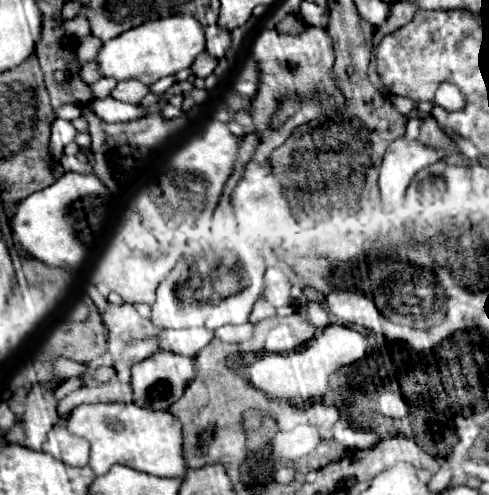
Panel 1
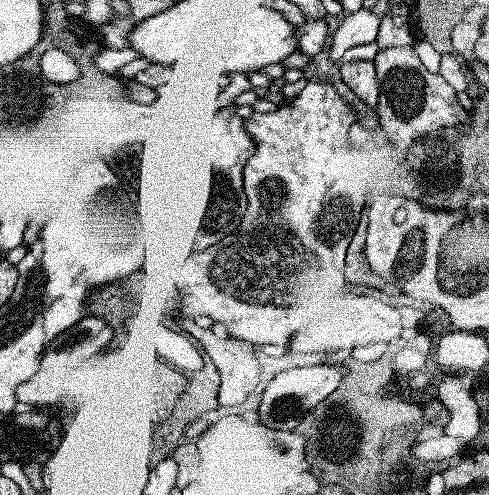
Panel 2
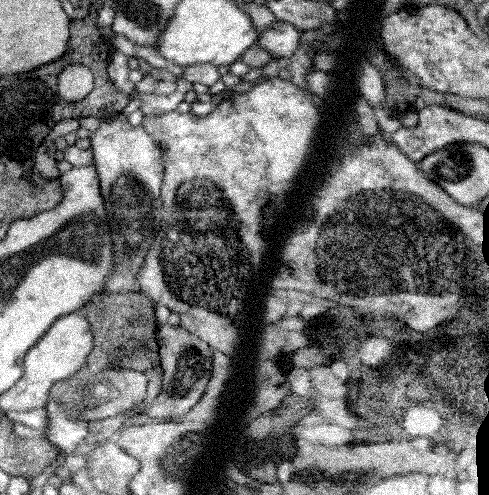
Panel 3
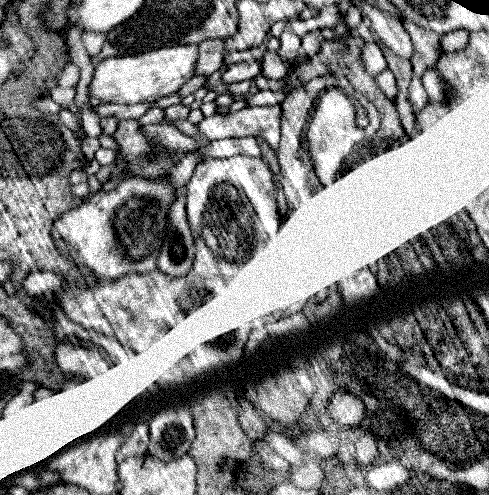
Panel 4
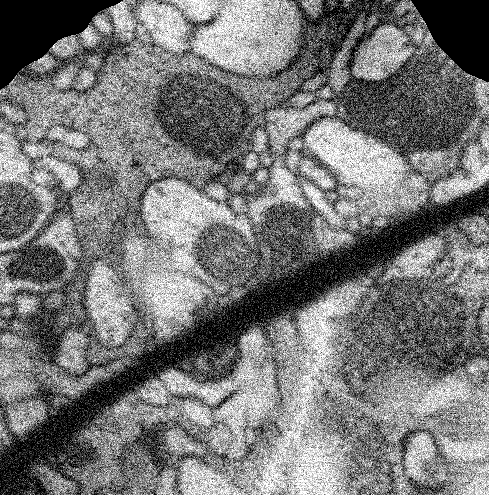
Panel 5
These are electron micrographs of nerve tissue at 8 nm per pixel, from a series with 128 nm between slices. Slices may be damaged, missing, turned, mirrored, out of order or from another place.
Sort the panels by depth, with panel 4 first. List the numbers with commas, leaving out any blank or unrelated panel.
4, 5, 1, 2, 3

